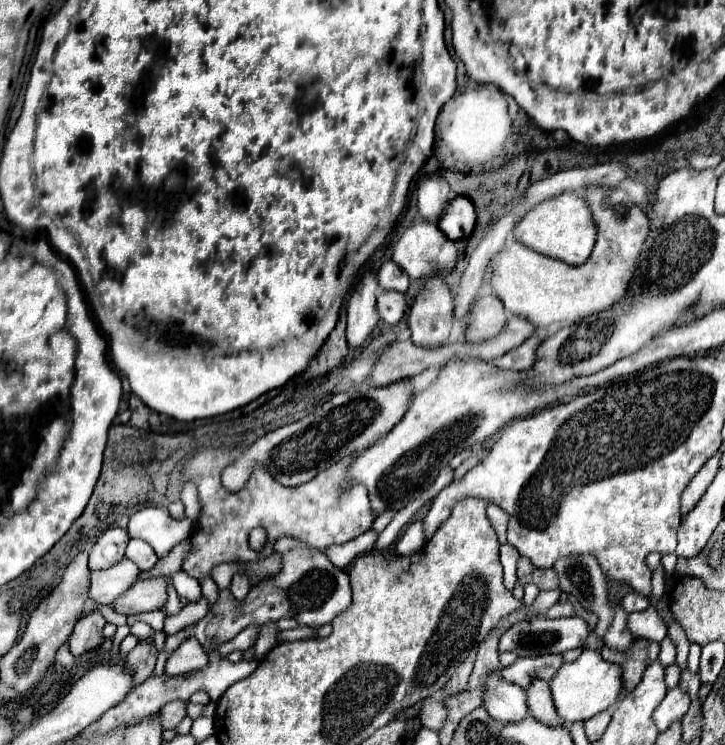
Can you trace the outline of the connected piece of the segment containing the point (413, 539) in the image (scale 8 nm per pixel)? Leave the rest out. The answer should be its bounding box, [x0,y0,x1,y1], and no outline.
[395,520,427,556]

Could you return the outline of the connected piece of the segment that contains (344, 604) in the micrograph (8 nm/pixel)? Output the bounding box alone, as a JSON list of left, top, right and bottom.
[153,548,351,675]

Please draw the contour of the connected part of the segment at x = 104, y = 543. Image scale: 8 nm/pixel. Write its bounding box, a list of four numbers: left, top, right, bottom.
[89,528,129,570]

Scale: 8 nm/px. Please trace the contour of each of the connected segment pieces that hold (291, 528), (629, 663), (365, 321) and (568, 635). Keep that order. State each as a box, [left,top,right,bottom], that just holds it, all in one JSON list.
[[181,448,377,582],[601,640,659,692],[347,274,379,348],[499,616,589,656]]

